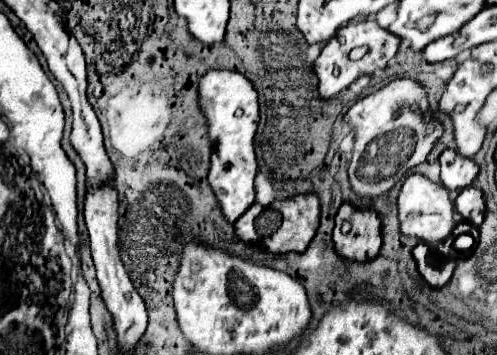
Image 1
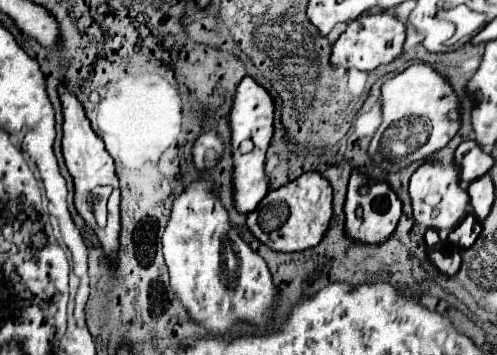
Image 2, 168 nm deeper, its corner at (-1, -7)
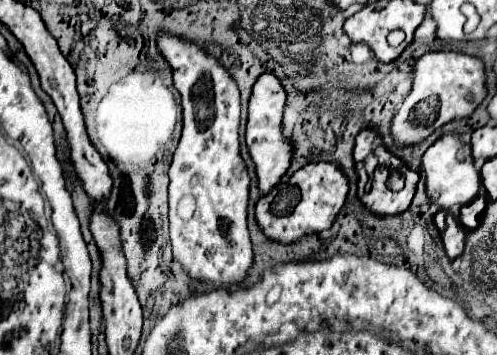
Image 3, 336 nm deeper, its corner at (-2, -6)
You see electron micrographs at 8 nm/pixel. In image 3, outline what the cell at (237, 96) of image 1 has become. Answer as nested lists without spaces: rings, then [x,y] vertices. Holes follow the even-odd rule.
[[[265,72],[257,78],[251,90],[249,98],[249,114],[247,114],[247,128],[245,128],[245,142],[251,154],[251,160],[255,164],[257,180],[259,180],[259,192],[261,196],[269,194],[269,190],[283,178],[285,170],[291,162],[291,142],[283,138],[281,134],[281,118],[283,118],[283,106],[285,106],[285,90],[281,82],[271,74]]]

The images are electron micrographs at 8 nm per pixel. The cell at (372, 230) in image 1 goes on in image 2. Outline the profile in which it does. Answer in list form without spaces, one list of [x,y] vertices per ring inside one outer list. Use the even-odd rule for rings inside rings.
[[[352,171],[344,213],[346,213],[346,233],[348,233],[348,237],[370,243],[370,245],[378,245],[378,243],[386,241],[392,235],[392,231],[396,229],[398,219],[402,215],[402,201],[398,199],[398,195],[392,191],[392,187],[386,181],[368,181],[368,177],[362,171]],[[366,183],[370,185],[370,193],[360,195],[358,189]]]

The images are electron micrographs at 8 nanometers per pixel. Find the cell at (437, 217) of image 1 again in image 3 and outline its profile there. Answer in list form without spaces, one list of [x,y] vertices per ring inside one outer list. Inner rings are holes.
[[[445,134],[433,146],[429,146],[427,152],[421,158],[421,170],[427,176],[427,180],[425,180],[427,198],[439,210],[457,212],[467,202],[473,202],[477,192],[479,192],[479,188],[481,188],[481,176],[475,170],[471,150],[469,150],[467,144],[461,144],[457,134]]]

